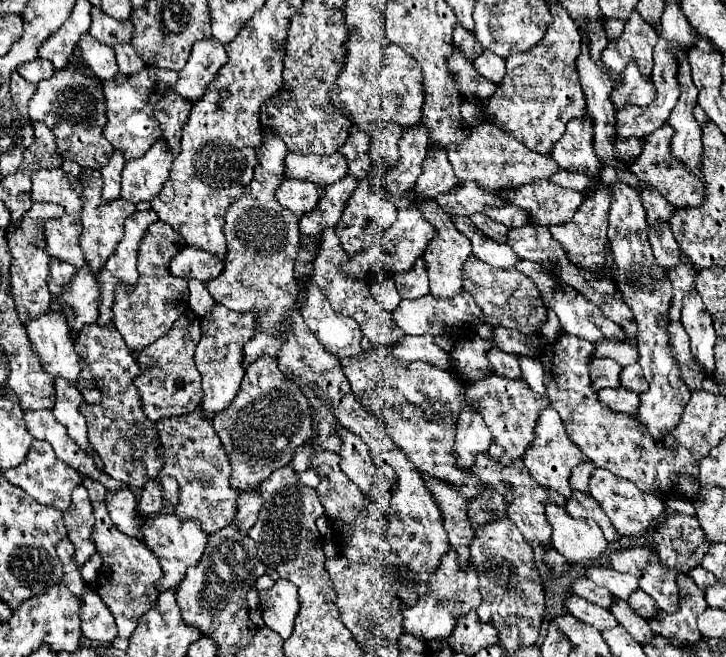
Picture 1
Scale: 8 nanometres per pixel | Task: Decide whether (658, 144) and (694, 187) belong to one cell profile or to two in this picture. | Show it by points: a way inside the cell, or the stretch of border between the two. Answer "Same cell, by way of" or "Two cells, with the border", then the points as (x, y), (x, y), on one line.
Same cell, by way of (677, 165)

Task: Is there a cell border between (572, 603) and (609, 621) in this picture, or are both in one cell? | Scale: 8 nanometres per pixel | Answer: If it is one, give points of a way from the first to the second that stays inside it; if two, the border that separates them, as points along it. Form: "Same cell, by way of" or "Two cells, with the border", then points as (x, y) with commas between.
Same cell, by way of (588, 618)

